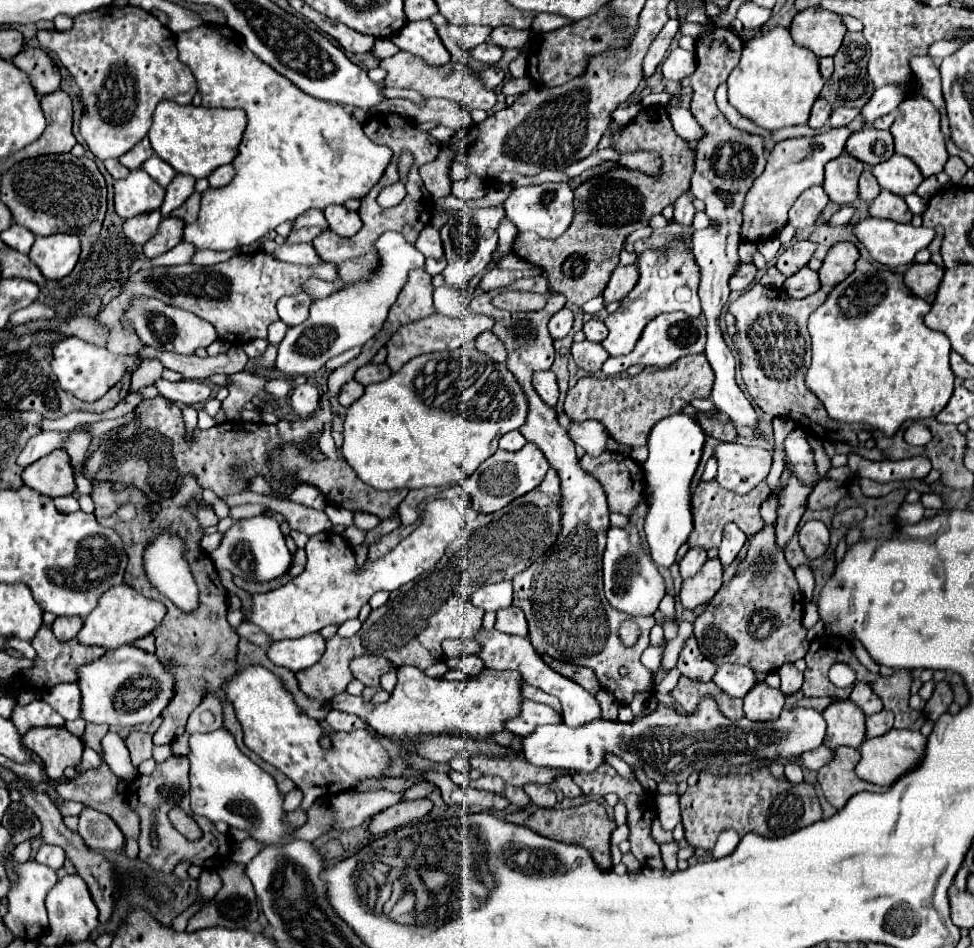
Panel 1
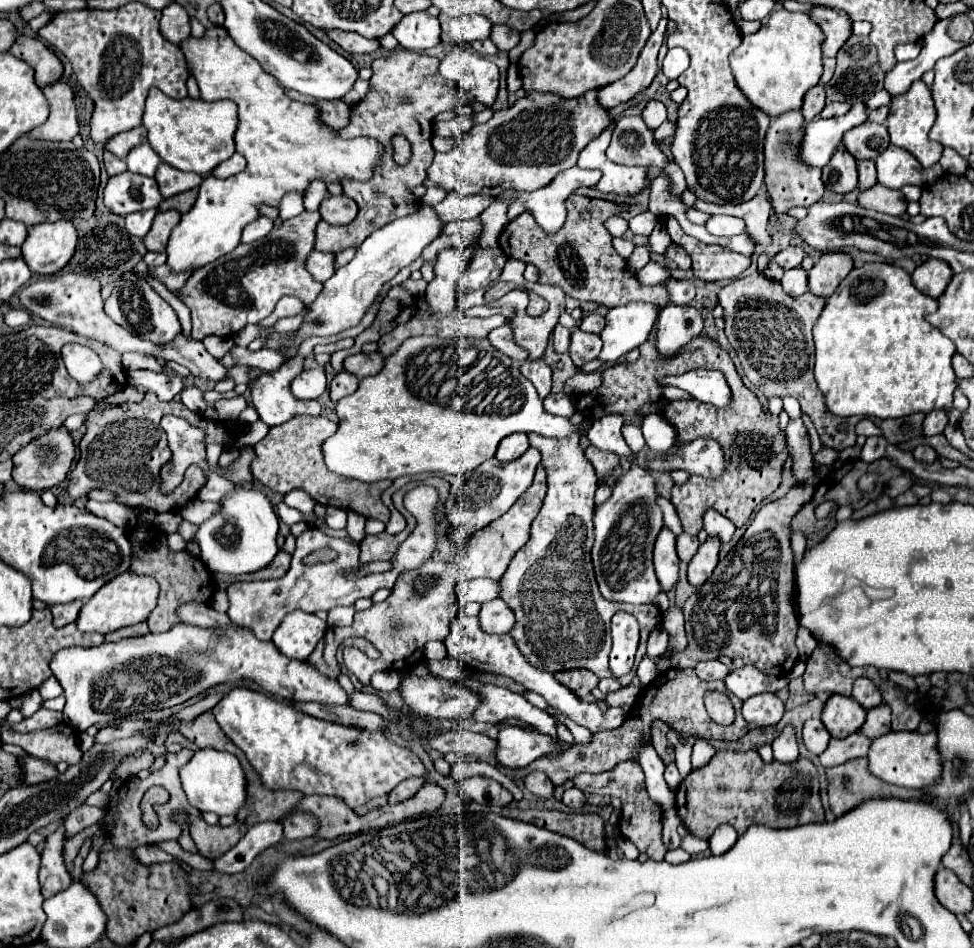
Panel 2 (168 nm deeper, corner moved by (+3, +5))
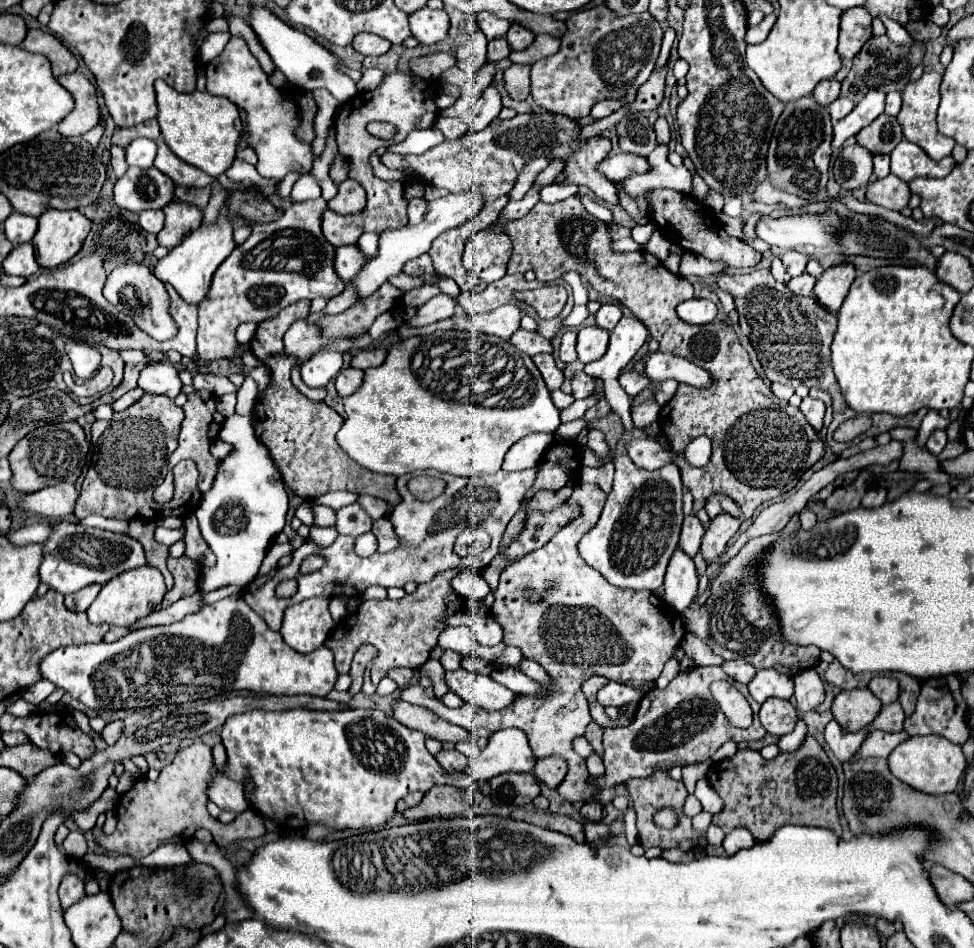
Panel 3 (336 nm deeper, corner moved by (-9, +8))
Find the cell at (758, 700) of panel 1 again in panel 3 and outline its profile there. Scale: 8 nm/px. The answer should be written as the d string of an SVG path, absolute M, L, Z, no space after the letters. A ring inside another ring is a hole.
M770 698L760 708L760 722L770 734L784 736L792 732L796 720L798 720L798 712L788 700Z

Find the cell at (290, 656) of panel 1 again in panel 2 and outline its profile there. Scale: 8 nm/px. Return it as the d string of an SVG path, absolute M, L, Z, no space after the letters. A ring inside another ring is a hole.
M290 611L282 619L280 627L274 631L272 641L286 657L306 661L314 651L316 643L326 633L326 627L326 621L318 619L312 613Z

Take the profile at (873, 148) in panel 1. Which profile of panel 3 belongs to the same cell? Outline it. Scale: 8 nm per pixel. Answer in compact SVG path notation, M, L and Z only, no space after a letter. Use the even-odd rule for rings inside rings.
M882 114L870 126L856 134L856 142L872 154L890 154L896 144L904 140L902 128L894 116Z

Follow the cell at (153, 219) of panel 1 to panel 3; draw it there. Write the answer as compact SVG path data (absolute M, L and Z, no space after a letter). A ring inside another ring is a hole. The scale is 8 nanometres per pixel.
M146 210L140 214L140 226L150 232L150 234L158 234L164 226L164 212L162 210Z

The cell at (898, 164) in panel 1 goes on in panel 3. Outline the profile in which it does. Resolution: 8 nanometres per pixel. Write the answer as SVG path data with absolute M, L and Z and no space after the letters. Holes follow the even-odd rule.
M902 140L890 154L892 158L892 172L902 178L904 182L910 182L914 178L943 178L947 176L956 162L952 156L947 156L941 161L930 160L930 156L916 144Z

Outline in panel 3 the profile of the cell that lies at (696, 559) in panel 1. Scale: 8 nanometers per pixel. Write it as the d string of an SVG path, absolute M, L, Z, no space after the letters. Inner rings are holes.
M686 516L684 524L682 524L682 534L680 534L680 548L690 558L694 558L700 550L700 542L702 542L704 534L706 534L706 528L698 520L698 516Z

